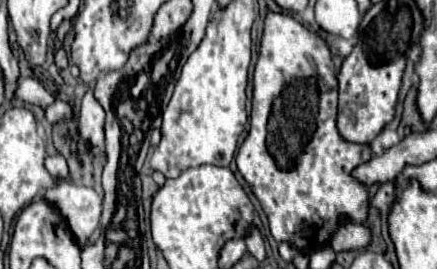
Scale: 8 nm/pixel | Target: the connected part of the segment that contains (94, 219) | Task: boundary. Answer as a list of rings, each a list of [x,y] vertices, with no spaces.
[[[62,183],[44,191],[44,199],[54,201],[60,207],[76,243],[82,247],[100,223],[102,197],[90,187]]]

